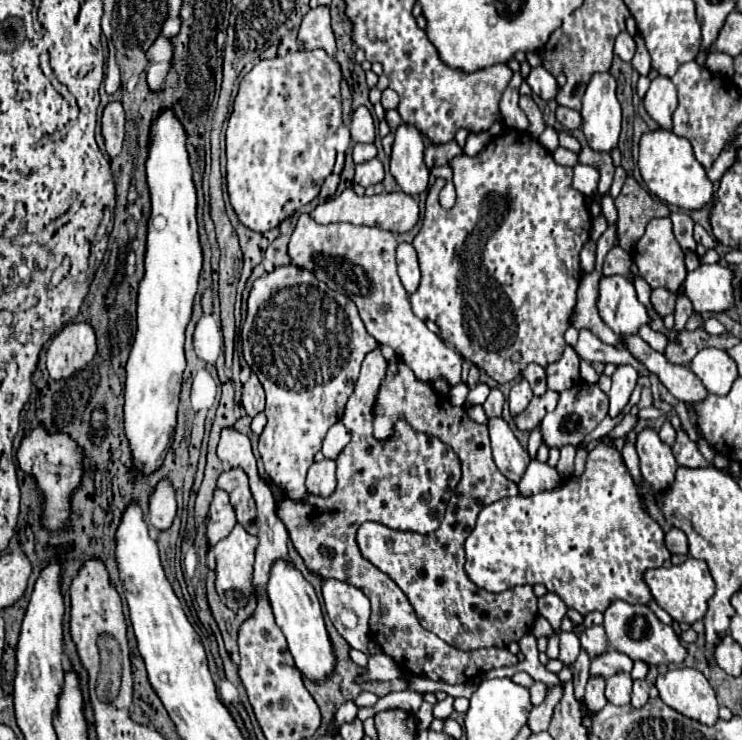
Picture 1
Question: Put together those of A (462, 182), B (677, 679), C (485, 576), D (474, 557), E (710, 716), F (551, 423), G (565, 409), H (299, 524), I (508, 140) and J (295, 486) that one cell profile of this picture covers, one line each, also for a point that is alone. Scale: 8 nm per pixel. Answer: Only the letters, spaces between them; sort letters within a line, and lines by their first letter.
A I
B E
C D
F G
H
J

